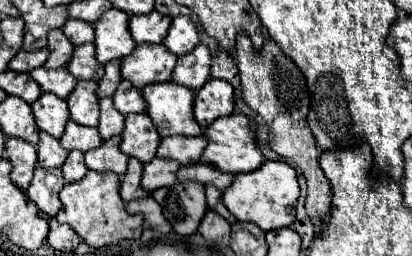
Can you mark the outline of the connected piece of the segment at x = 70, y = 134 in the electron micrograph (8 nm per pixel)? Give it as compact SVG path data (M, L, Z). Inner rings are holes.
M69 121L67 127L65 127L65 133L63 137L59 139L61 145L71 151L71 149L79 149L79 151L89 151L89 149L95 149L103 143L99 131L95 127L83 127L79 123L73 123Z

